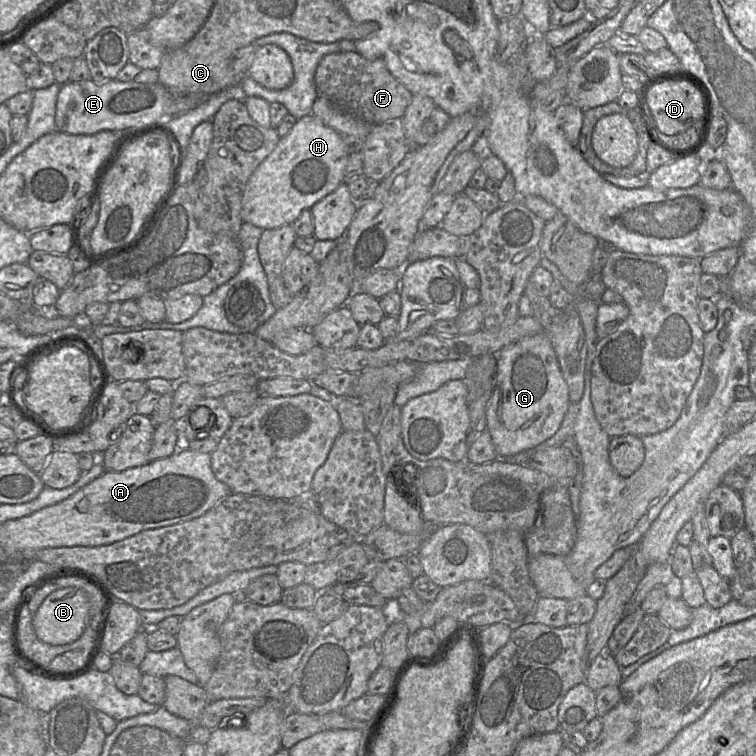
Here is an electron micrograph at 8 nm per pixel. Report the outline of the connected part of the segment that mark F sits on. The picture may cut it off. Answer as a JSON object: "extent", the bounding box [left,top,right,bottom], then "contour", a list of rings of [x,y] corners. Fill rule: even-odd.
{"extent":[314,51,413,125],"contour":[[[355,51],[324,56],[316,68],[314,81],[318,97],[329,100],[340,110],[372,125],[401,118],[413,97],[413,94],[391,75],[383,61],[368,60]]]}

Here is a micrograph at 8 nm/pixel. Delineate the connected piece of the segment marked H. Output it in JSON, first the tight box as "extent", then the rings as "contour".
{"extent":[241,114,349,230],"contour":[[[312,114],[298,119],[249,177],[241,201],[243,223],[262,230],[292,225],[304,209],[309,210],[344,183],[349,153],[342,137]]]}

